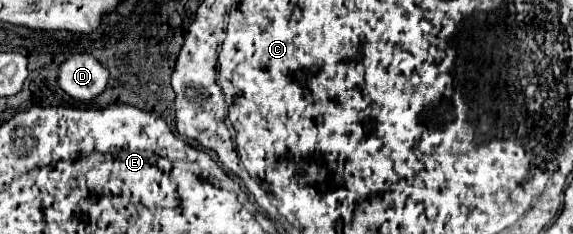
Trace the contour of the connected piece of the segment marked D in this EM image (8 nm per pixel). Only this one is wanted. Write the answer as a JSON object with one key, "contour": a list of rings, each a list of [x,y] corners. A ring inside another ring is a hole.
{"contour":[[[77,53],[59,65],[57,83],[67,95],[79,101],[91,101],[105,91],[107,79],[107,69],[93,55]]]}

